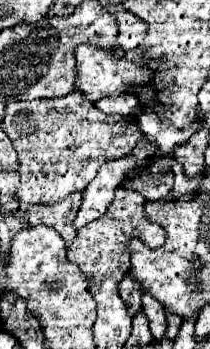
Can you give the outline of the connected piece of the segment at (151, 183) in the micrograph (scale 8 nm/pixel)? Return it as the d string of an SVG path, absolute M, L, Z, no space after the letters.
M146 158L140 166L128 172L122 186L140 192L146 200L160 200L170 194L174 184L174 176L170 170L160 172L160 166L154 158Z

